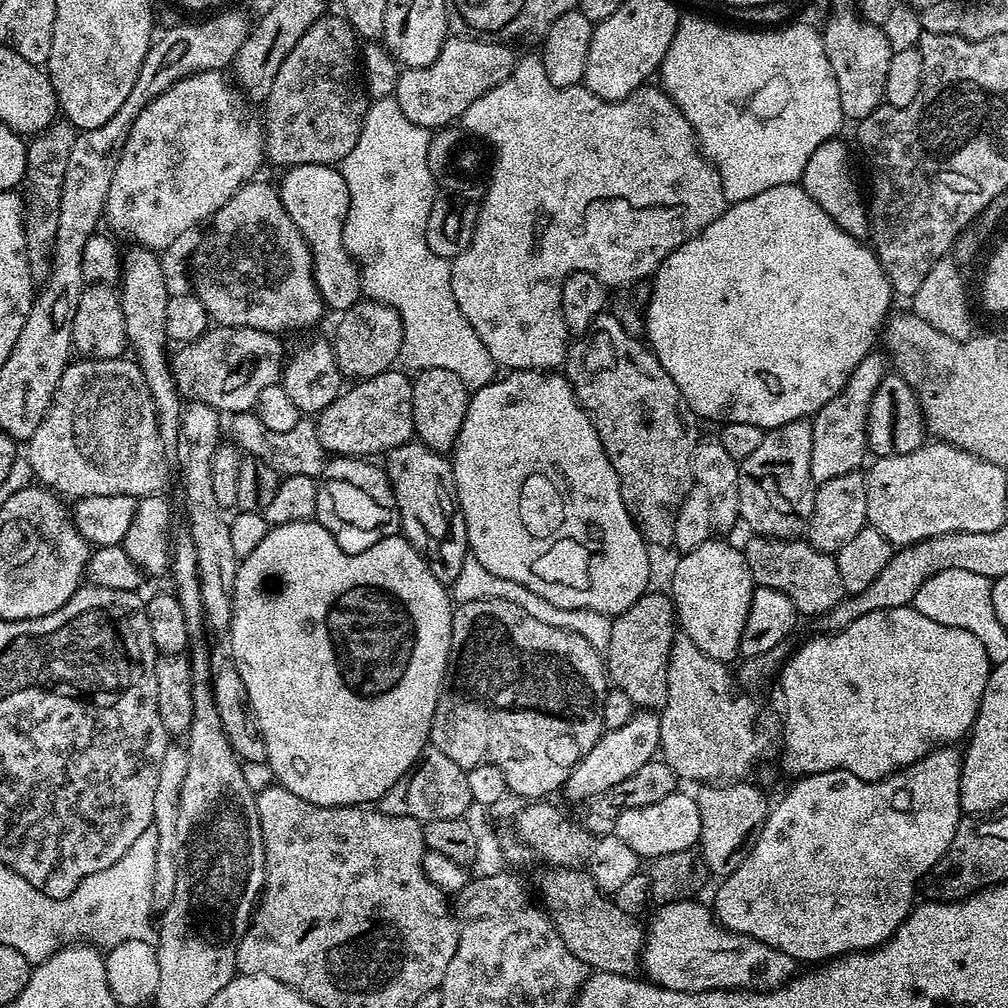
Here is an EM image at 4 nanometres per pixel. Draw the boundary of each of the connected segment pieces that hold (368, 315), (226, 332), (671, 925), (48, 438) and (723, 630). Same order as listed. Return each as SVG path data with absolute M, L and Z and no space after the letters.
M361 298L354 306L350 306L339 317L336 324L336 340L334 351L341 373L345 377L367 378L380 372L387 372L404 347L404 324L400 321L400 313L388 304L371 298Z
M213 327L194 343L183 345L180 353L171 357L176 388L181 397L209 404L221 414L255 409L258 394L281 379L286 355L280 338L277 333L263 332L257 328Z
M695 899L683 900L677 904L657 907L656 917L646 924L642 949L642 972L651 983L669 988L675 992L719 992L721 990L771 990L780 988L793 979L795 961L785 952L758 942L752 936L732 932L719 923L704 904Z
M84 358L79 362L81 364L76 364L76 362L69 363L68 367L65 368L62 378L56 387L56 393L52 396L52 405L44 416L42 426L38 426L38 430L31 440L27 441L28 464L32 467L33 474L40 479L37 481L41 485L63 494L65 497L67 497L66 495L72 496L71 498L82 496L135 496L143 498L157 495L161 491L160 487L164 484L164 475L168 472L167 466L164 465L164 452L166 452L166 448L165 445L160 443L160 433L156 422L156 409L152 407L152 397L148 395L146 378L142 374L142 370L128 358L117 358L115 360Z
M717 538L683 553L672 572L674 616L682 631L710 658L728 662L740 650L742 630L752 601L753 582L739 547L731 548Z

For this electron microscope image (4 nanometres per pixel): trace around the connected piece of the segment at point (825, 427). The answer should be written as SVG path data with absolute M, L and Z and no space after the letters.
M876 354L865 356L864 360L844 384L842 391L830 402L826 402L811 417L812 441L810 442L810 478L819 486L832 478L857 471L864 460L868 447L868 411L876 393L883 382L886 369Z

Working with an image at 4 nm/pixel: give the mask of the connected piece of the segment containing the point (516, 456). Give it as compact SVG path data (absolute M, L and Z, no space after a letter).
M512 370L505 380L493 379L484 388L475 389L468 402L468 413L462 422L459 441L454 449L454 471L456 473L456 489L460 495L460 505L468 527L468 547L471 555L490 574L498 574L498 578L506 578L526 586L538 598L546 598L556 608L565 610L587 610L602 612L615 618L625 612L638 598L649 591L648 585L648 551L649 545L640 534L636 521L626 510L620 493L620 483L614 474L614 466L604 452L602 442L596 433L596 425L592 417L584 411L584 407L576 398L571 384L563 375L553 374L548 370Z

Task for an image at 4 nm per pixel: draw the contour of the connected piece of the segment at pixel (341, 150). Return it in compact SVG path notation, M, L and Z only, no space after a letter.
M325 14L320 17L319 20L315 20L312 25L306 30L306 34L302 34L302 38L298 38L298 42L294 46L294 50L290 50L290 54L286 56L286 62L282 62L282 66L278 66L278 74L274 74L274 78L272 79L272 85L270 86L270 90L268 91L268 95L266 97L266 103L268 103L268 109L265 110L264 116L262 115L262 123L264 125L264 150L269 161L272 160L276 164L281 164L281 169L287 170L289 168L297 168L298 166L306 166L307 164L313 166L319 166L319 164L332 164L332 166L339 165L340 161L346 158L346 154L350 154L350 150L354 150L354 146L358 146L358 138L362 134L362 126L364 125L364 119L366 118L366 114L368 113L370 107L370 97L368 95L368 90L366 87L365 77L362 75L362 60L358 55L358 48L356 52L356 44L358 45L358 37L355 32L353 32L352 27L348 24L348 21L344 19L343 15L336 14L336 16L331 16L331 14Z

